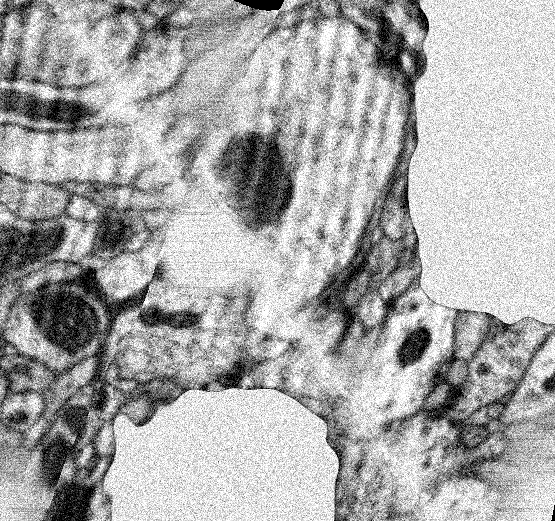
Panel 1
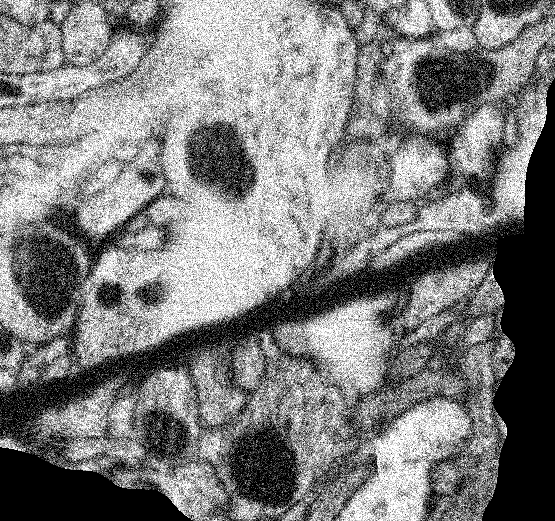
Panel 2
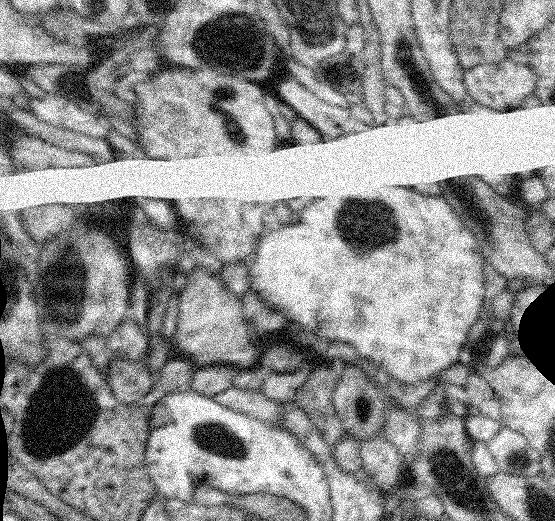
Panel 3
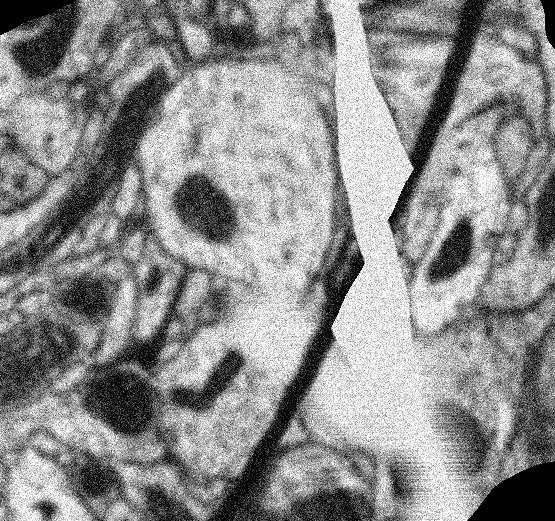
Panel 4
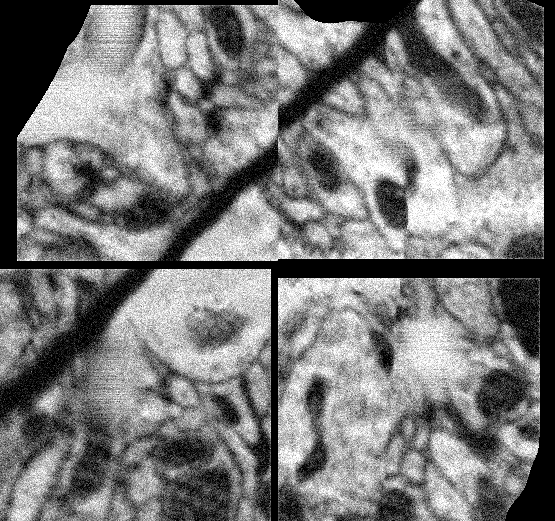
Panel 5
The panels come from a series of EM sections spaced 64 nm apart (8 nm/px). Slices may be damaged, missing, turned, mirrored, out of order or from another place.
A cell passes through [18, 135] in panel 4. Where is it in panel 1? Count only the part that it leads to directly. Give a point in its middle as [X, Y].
[117, 35]

